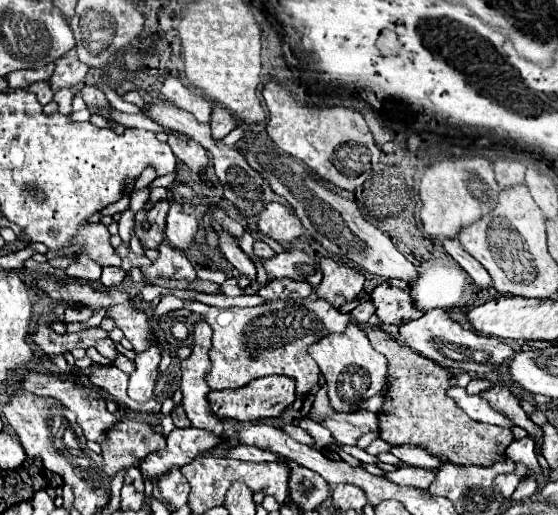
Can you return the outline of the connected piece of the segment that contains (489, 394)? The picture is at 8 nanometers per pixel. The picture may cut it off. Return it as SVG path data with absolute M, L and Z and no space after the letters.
M494 385L492 389L484 391L482 393L484 399L488 399L492 403L492 407L496 407L498 411L502 411L504 415L508 415L516 425L520 425L522 429L526 429L530 433L530 437L534 437L536 445L542 447L542 429L538 425L534 425L528 415L524 413L524 409L520 407L518 399L506 389L506 387L500 387L500 385Z

